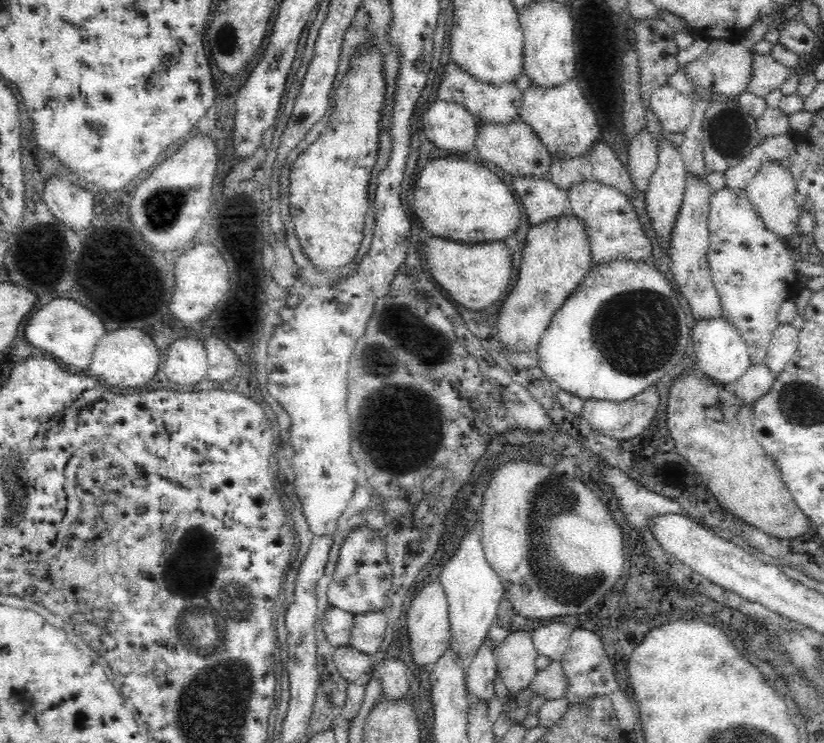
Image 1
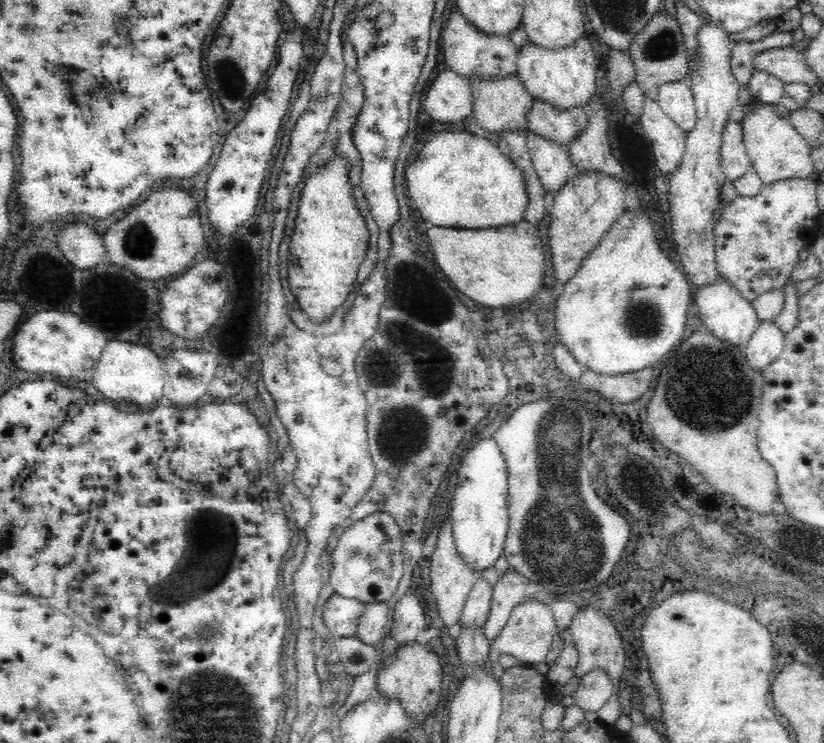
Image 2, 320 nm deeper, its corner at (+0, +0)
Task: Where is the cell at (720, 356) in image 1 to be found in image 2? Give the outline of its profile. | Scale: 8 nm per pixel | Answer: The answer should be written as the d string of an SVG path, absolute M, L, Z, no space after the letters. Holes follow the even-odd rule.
M718 276L712 284L704 284L700 288L696 286L694 302L696 302L694 307L698 310L696 319L701 319L704 324L703 329L707 329L720 340L735 344L742 349L745 348L748 338L761 323L753 301L744 298L740 291L723 276Z

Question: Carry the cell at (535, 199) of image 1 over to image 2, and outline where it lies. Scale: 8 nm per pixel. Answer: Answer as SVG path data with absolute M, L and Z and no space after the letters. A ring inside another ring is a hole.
M531 130L527 132L527 146L543 187L557 193L572 178L575 170L568 147L560 146Z

